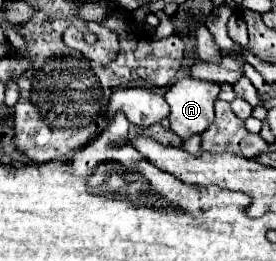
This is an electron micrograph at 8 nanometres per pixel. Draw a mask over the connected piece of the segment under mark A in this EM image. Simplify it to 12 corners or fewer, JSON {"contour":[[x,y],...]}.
{"contour":[[179,78],[165,92],[171,130],[201,134],[219,84]]}

